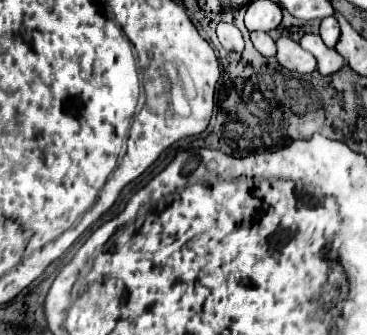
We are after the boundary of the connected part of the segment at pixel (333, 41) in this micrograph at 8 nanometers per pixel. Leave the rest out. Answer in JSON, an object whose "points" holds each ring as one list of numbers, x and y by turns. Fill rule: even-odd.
{"points":[[325,17,325,19,321,21,321,31,319,31,319,35,321,35,321,39,325,41,325,45,333,49,333,47,337,45,337,41,339,41,339,23,337,23,337,19,335,19,335,17]]}

